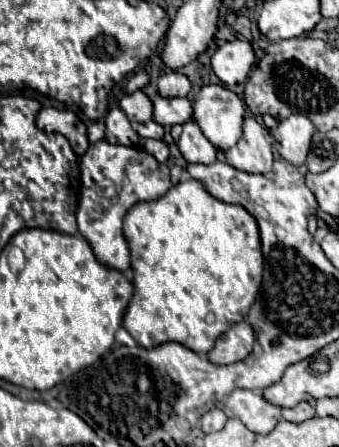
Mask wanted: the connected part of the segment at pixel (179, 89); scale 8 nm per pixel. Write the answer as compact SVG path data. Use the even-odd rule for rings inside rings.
M165 72L159 78L159 94L165 98L173 98L173 96L185 98L189 90L191 90L191 82L187 80L187 76L179 72Z

